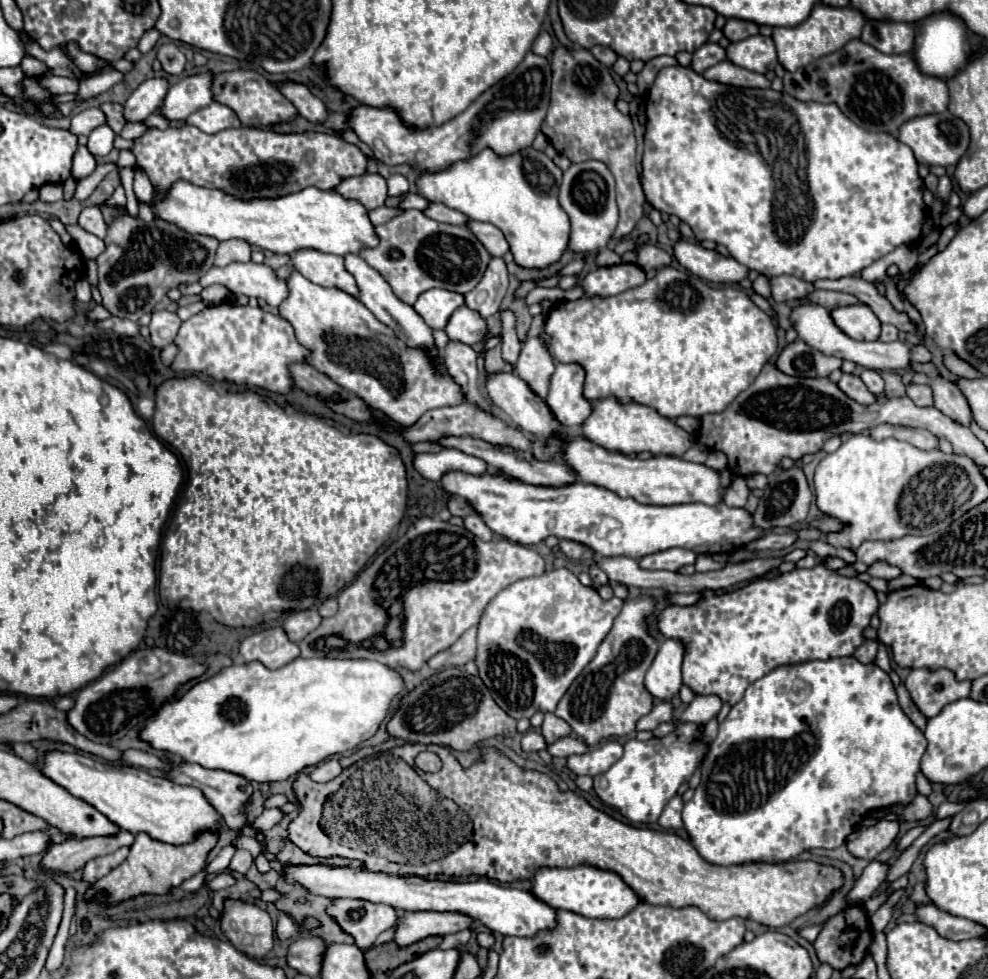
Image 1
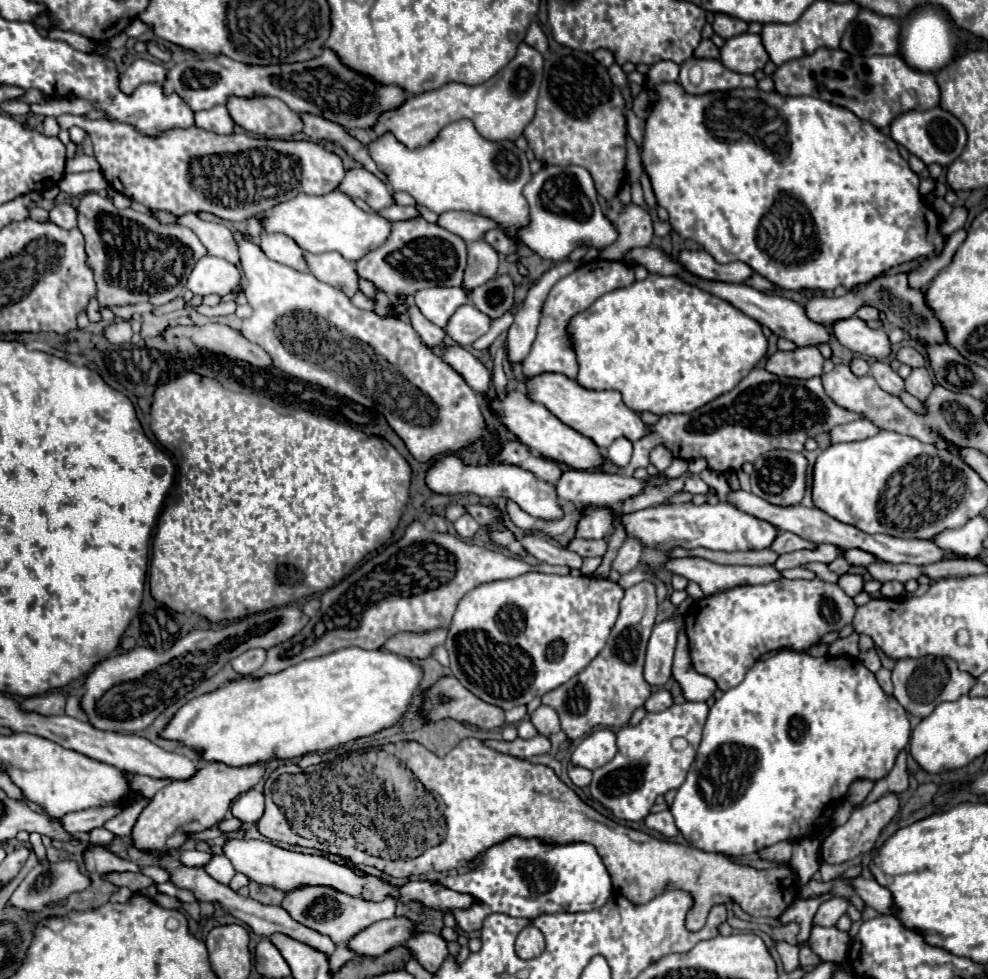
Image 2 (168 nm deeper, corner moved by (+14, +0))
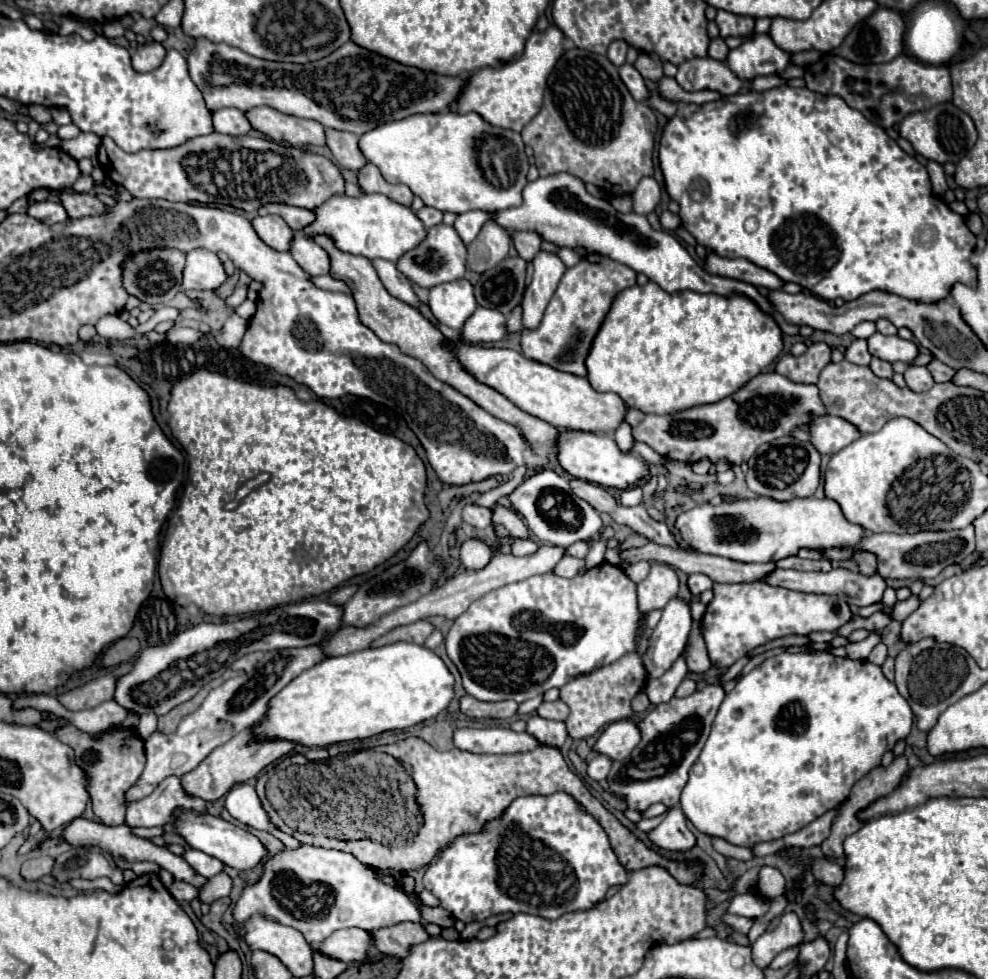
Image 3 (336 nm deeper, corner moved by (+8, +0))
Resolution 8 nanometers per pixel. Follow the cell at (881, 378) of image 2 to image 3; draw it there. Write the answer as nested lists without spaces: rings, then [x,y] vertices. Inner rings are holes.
[[[872,358],[870,370],[872,370],[876,376],[880,376],[880,378],[892,378],[892,374],[894,374],[892,364],[890,364],[890,362],[884,362],[884,360],[880,360],[880,358]]]

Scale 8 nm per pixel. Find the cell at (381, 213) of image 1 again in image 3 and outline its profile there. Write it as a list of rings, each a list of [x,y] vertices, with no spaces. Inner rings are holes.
[[[424,206],[420,212],[418,212],[418,218],[428,226],[428,228],[432,228],[432,226],[436,226],[436,224],[442,224],[442,212],[440,210],[436,210],[436,208],[428,208],[428,206]]]

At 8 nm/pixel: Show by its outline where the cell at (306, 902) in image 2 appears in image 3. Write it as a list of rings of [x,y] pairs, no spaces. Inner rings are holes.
[[[300,844],[298,848],[284,848],[282,852],[270,854],[264,860],[260,880],[256,884],[248,884],[242,888],[242,894],[232,910],[234,922],[244,922],[252,914],[264,914],[272,920],[278,920],[280,924],[300,930],[310,946],[320,944],[326,936],[330,936],[332,932],[342,930],[342,928],[370,930],[370,928],[388,928],[390,924],[408,922],[408,920],[410,922],[422,920],[420,910],[404,894],[404,890],[378,880],[374,868],[362,864],[354,854],[334,850],[334,848],[308,846],[308,844]]]

